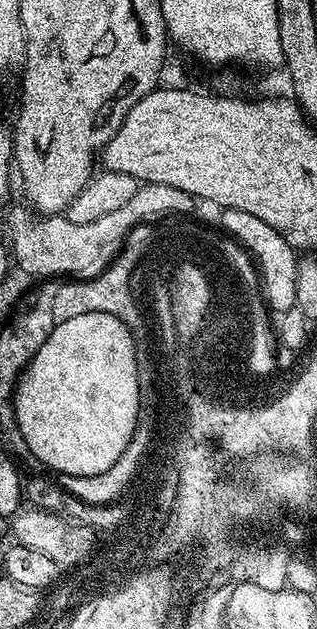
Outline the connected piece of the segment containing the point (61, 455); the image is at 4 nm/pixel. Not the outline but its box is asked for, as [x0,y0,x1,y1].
[16,312,137,477]

